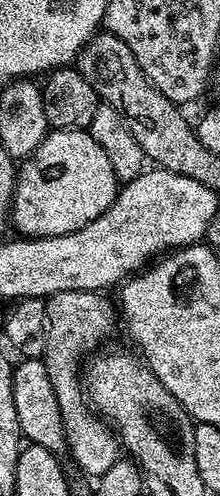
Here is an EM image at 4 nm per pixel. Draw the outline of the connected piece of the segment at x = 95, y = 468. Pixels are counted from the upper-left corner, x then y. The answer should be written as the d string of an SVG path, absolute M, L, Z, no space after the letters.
M72 290L52 294L45 304L49 331L43 361L47 376L51 376L51 388L55 388L55 400L59 400L59 412L66 430L67 454L93 480L104 476L119 460L117 454L109 454L113 445L118 445L116 433L94 413L83 389L83 359L102 345L101 340L117 324L116 305L109 303L105 297L104 293L96 290Z

